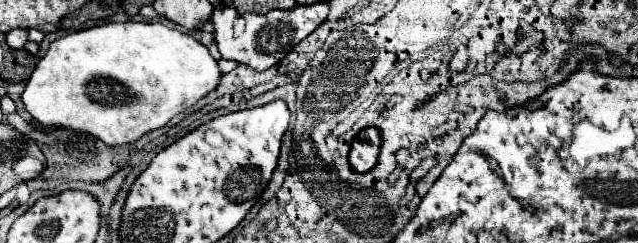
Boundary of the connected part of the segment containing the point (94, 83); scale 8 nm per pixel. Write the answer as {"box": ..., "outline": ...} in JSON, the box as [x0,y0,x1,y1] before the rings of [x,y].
{"box":[22,22,220,146],"outline":[[[108,22],[54,40],[34,68],[22,94],[26,110],[44,126],[88,132],[108,146],[140,140],[146,132],[166,126],[176,114],[196,104],[220,82],[220,68],[192,34],[182,34],[160,22]]]}

